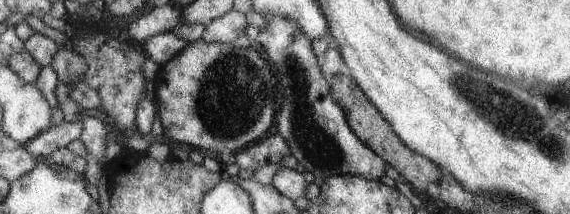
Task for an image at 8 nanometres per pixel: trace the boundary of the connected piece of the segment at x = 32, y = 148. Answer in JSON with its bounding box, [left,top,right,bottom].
[23,121,82,159]

